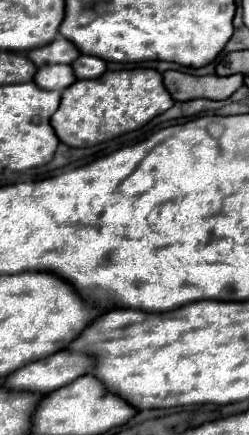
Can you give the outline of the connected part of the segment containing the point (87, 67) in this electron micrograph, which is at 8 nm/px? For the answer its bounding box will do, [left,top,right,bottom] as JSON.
[72,54,106,78]

